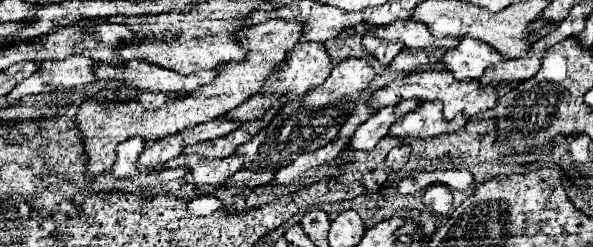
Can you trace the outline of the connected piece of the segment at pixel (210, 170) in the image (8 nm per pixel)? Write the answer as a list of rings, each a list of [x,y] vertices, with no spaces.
[[[190,154],[180,156],[174,162],[184,164],[192,170],[194,184],[212,184],[212,186],[224,184],[232,174],[236,174],[242,168],[242,158],[236,154],[220,160],[206,160],[200,154]]]

